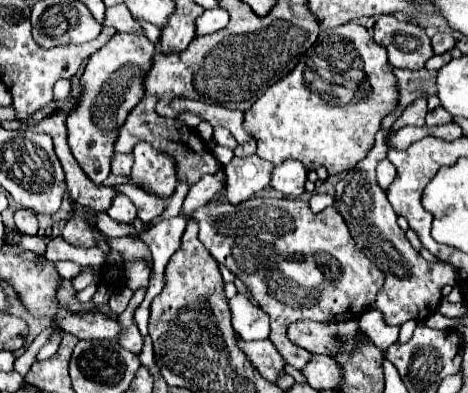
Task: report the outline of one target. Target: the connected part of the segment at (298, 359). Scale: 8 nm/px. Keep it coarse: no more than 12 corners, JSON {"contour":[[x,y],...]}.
{"contour":[[215,196],[199,240],[269,314],[269,340],[301,318],[345,322],[383,272],[337,208]]}

